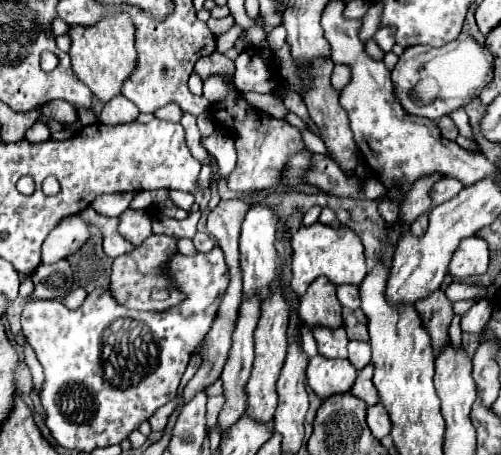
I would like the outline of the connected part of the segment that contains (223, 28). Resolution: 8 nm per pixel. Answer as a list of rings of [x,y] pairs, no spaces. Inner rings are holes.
[[[227,16],[227,18],[223,18],[223,20],[209,18],[207,26],[209,26],[209,30],[211,30],[215,36],[221,36],[223,32],[227,32],[227,30],[233,26],[233,16]]]

